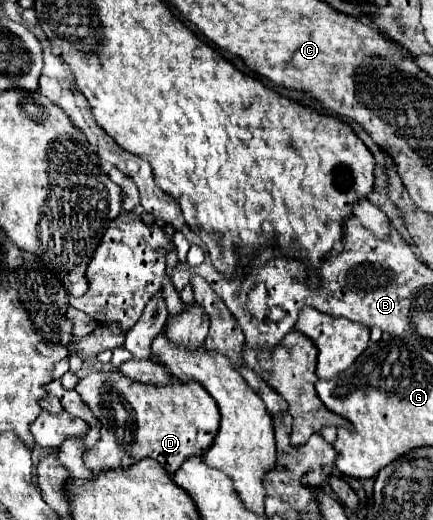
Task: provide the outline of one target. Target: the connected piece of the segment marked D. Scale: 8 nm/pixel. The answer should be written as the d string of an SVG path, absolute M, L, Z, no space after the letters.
M101 370L79 380L75 390L101 422L101 440L95 444L95 448L87 448L87 456L83 458L85 466L95 474L103 472L105 468L125 468L143 458L155 458L169 474L173 474L189 456L203 456L219 430L219 408L211 394L207 394L207 390L195 382L183 384L181 380L173 380L169 384L155 386L131 380L117 370Z

